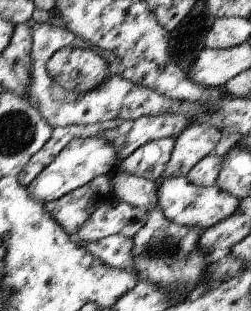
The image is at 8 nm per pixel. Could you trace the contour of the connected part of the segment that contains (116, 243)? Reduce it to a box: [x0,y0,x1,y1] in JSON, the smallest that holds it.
[81,237,134,270]

